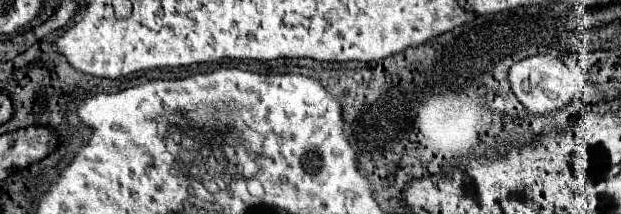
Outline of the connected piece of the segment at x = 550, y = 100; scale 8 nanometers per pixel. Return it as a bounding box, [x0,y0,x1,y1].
[509,54,577,116]

